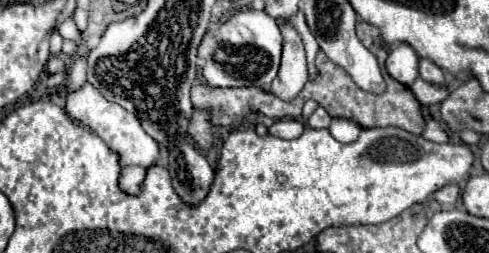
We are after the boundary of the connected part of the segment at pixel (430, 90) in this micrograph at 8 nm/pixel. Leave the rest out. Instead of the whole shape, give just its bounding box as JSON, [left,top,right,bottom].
[412,80,448,106]

